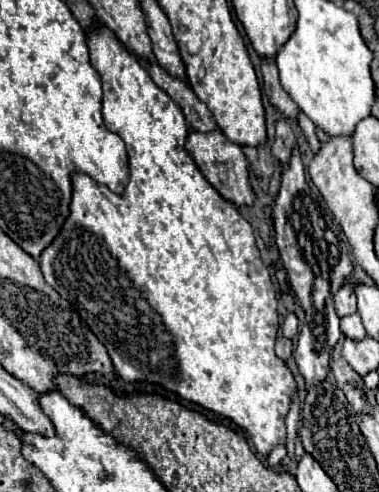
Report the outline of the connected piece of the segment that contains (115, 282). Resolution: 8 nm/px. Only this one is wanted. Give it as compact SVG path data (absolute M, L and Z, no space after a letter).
M96 25L96 29L88 35L88 47L90 47L90 61L102 77L104 123L112 133L120 135L126 143L128 165L130 165L130 183L128 183L124 195L114 195L106 185L96 183L94 179L90 179L84 173L72 175L74 193L72 193L72 203L70 203L70 217L66 219L60 235L54 239L54 243L48 249L44 249L44 253L40 257L40 267L42 267L44 279L80 313L80 317L88 323L92 333L104 343L104 347L108 349L108 355L116 367L116 373L126 383L144 383L146 381L146 383L158 385L160 389L168 391L168 393L174 393L176 397L180 397L184 401L196 403L202 409L214 411L216 415L232 421L238 429L242 429L250 437L254 449L260 455L268 457L276 445L286 445L286 423L284 421L286 421L286 415L292 407L292 399L294 399L298 385L296 385L296 377L294 377L290 365L286 361L282 361L280 357L276 357L276 353L274 353L274 341L276 341L278 327L280 327L278 311L276 311L278 299L276 299L276 287L272 283L272 275L270 275L270 271L268 271L266 263L262 261L260 251L256 247L254 231L252 231L250 223L238 213L238 209L234 209L234 205L228 203L202 177L200 169L196 167L196 163L192 161L188 151L184 149L188 125L186 125L186 119L182 117L182 111L162 89L158 89L154 85L154 81L150 81L150 75L142 69L142 65L136 61L136 57L124 49L124 45L118 41L118 37L108 27Z

